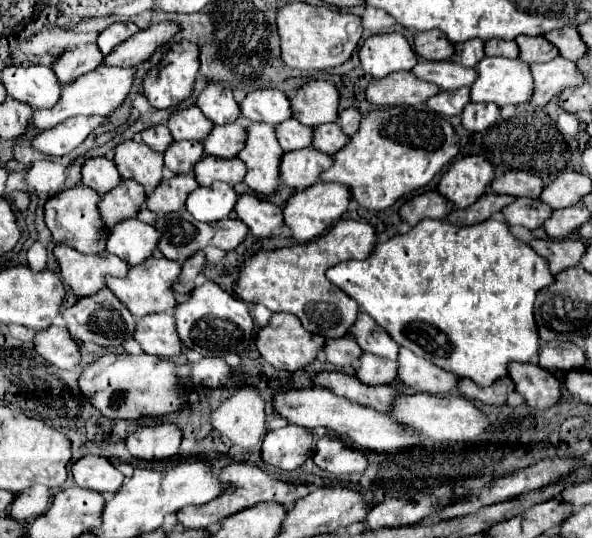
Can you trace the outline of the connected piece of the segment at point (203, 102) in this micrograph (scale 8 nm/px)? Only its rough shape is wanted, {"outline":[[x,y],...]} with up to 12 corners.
{"outline":[[208,82],[196,106],[214,122],[236,122],[240,108],[232,90]]}

